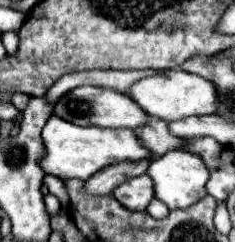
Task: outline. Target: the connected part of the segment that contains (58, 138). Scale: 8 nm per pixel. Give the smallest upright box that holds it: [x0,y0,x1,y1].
[40,115,152,181]

